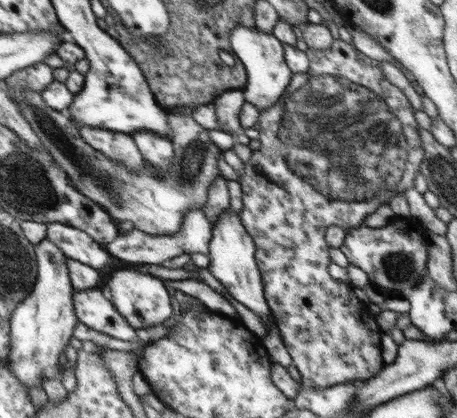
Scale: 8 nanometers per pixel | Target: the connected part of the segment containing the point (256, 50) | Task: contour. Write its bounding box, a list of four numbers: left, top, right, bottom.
[230,26,294,113]

